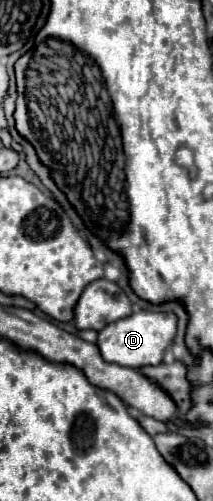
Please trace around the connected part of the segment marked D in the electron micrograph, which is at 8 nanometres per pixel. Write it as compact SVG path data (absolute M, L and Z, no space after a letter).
M141 310L137 314L131 314L127 318L107 324L99 332L97 346L101 348L101 354L105 356L105 360L113 364L121 364L127 368L157 366L163 362L163 354L171 346L175 334L177 334L177 316L173 312Z

